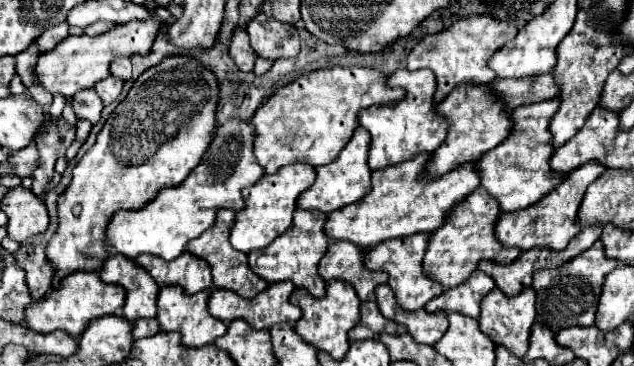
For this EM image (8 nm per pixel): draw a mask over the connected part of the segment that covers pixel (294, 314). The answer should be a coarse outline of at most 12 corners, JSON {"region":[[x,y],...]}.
{"region":[[272,283],[254,299],[214,289],[208,313],[244,319],[254,329],[296,323],[300,307],[288,301],[294,285]]}

